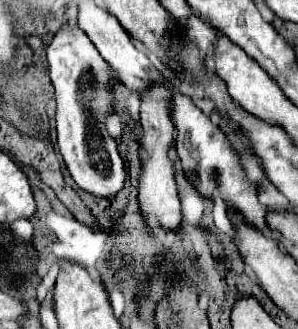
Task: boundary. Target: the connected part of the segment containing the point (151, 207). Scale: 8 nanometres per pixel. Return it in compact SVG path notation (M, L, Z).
M149 84L145 92L141 92L141 126L143 126L143 136L139 138L141 148L145 150L143 158L143 172L139 178L139 204L141 212L145 218L155 216L159 224L165 228L165 232L177 232L181 226L181 202L177 196L177 186L175 186L175 172L173 172L173 162L169 160L169 148L173 140L173 118L171 118L171 92L167 86Z

